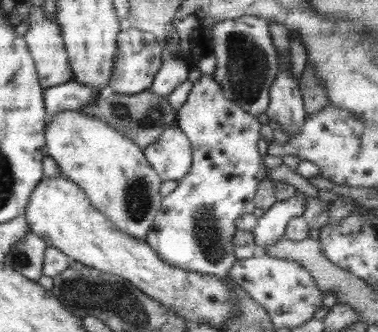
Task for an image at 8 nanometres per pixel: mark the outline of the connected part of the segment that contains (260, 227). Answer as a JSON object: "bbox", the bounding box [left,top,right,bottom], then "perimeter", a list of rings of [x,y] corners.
{"bbox":[252,195,306,252],"perimeter":[[[293,195],[289,200],[275,202],[263,216],[258,218],[252,232],[259,252],[284,237],[284,229],[289,220],[302,215],[306,202],[303,197]]]}

